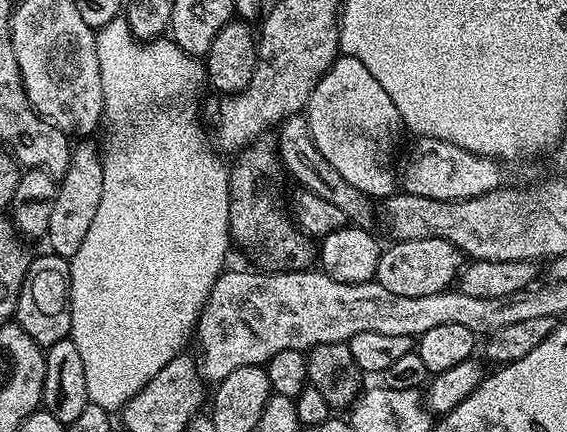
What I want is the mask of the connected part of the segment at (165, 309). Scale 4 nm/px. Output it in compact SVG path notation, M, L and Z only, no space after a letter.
M127 18L110 21L96 31L98 64L101 70L102 97L104 98L103 122L108 123L108 152L103 152L104 176L102 197L98 211L79 246L78 253L70 258L72 264L72 333L78 353L82 353L82 365L86 365L86 389L89 400L102 405L110 413L119 412L153 377L169 363L175 355L185 350L184 338L191 336L200 320L202 309L210 297L214 281L225 270L224 258L230 248L230 189L229 168L214 155L211 140L207 139L203 127L196 123L196 111L192 102L200 91L200 82L206 79L206 71L199 58L187 55L171 38L161 37L141 41L134 37Z

